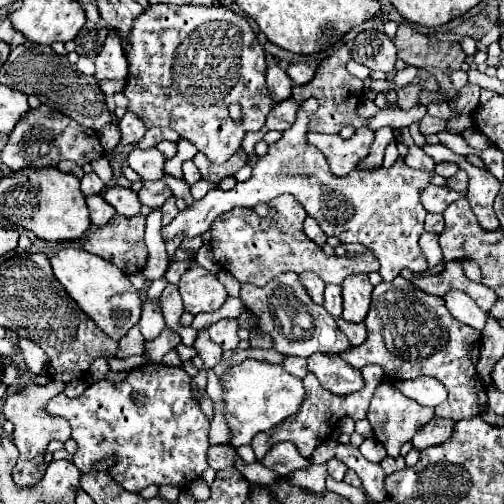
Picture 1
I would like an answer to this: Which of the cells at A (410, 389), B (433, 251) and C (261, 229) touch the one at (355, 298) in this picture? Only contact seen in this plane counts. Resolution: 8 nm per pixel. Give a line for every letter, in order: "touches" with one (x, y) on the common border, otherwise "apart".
A: apart
B: apart
C: touches (354, 273)

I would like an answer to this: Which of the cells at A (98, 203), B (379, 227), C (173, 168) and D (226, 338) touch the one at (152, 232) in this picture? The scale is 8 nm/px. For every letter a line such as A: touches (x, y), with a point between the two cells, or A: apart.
A: apart
B: touches (161, 236)
C: apart
D: apart

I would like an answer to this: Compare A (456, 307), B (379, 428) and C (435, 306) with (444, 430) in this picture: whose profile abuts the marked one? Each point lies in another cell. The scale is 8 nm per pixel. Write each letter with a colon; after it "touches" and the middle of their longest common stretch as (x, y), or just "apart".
A: apart
B: touches (420, 427)
C: touches (445, 418)

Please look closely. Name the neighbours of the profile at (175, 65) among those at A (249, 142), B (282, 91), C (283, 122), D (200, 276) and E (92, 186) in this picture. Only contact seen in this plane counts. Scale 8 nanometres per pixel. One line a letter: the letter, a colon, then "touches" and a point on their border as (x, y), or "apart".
A: touches (250, 132)
B: touches (264, 82)
C: touches (267, 115)
D: apart
E: apart

